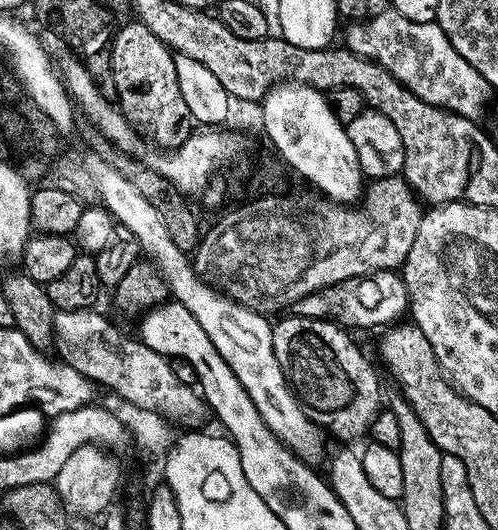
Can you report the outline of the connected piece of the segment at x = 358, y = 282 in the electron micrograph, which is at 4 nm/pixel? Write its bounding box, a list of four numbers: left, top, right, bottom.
[290,271,409,329]

